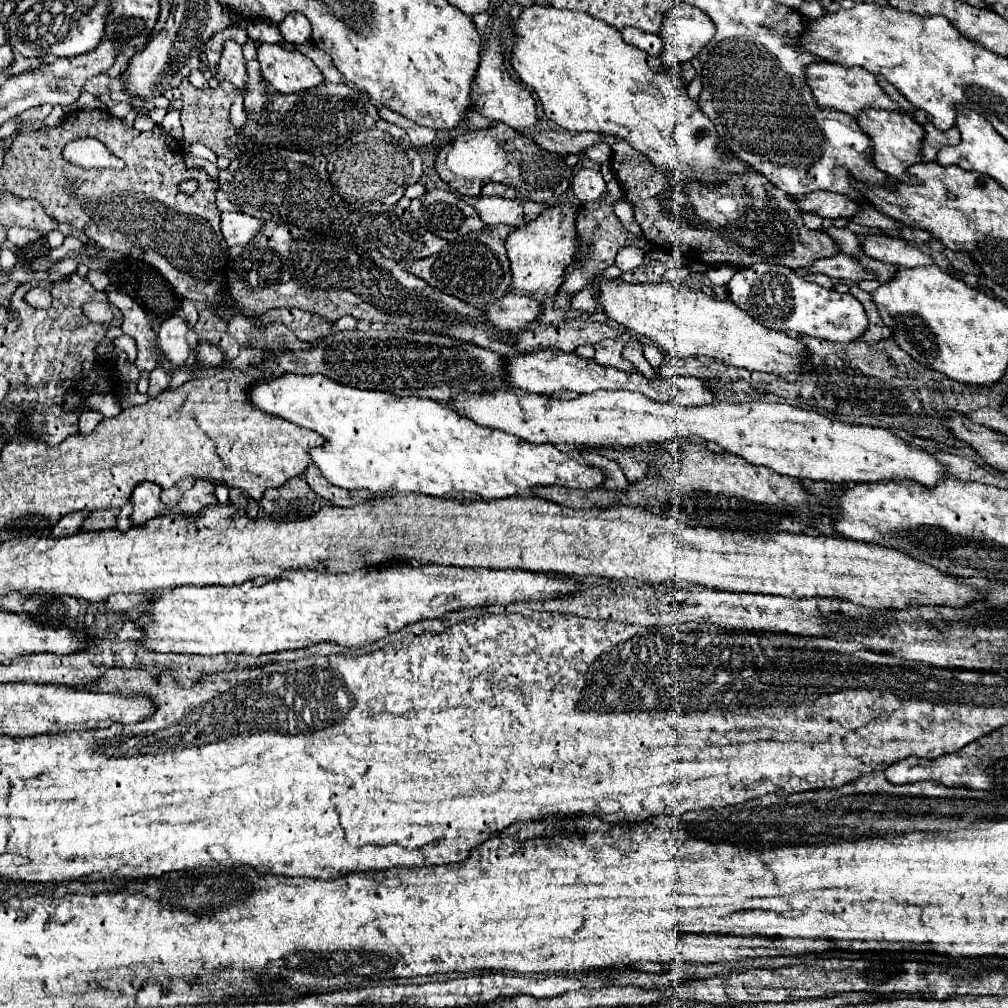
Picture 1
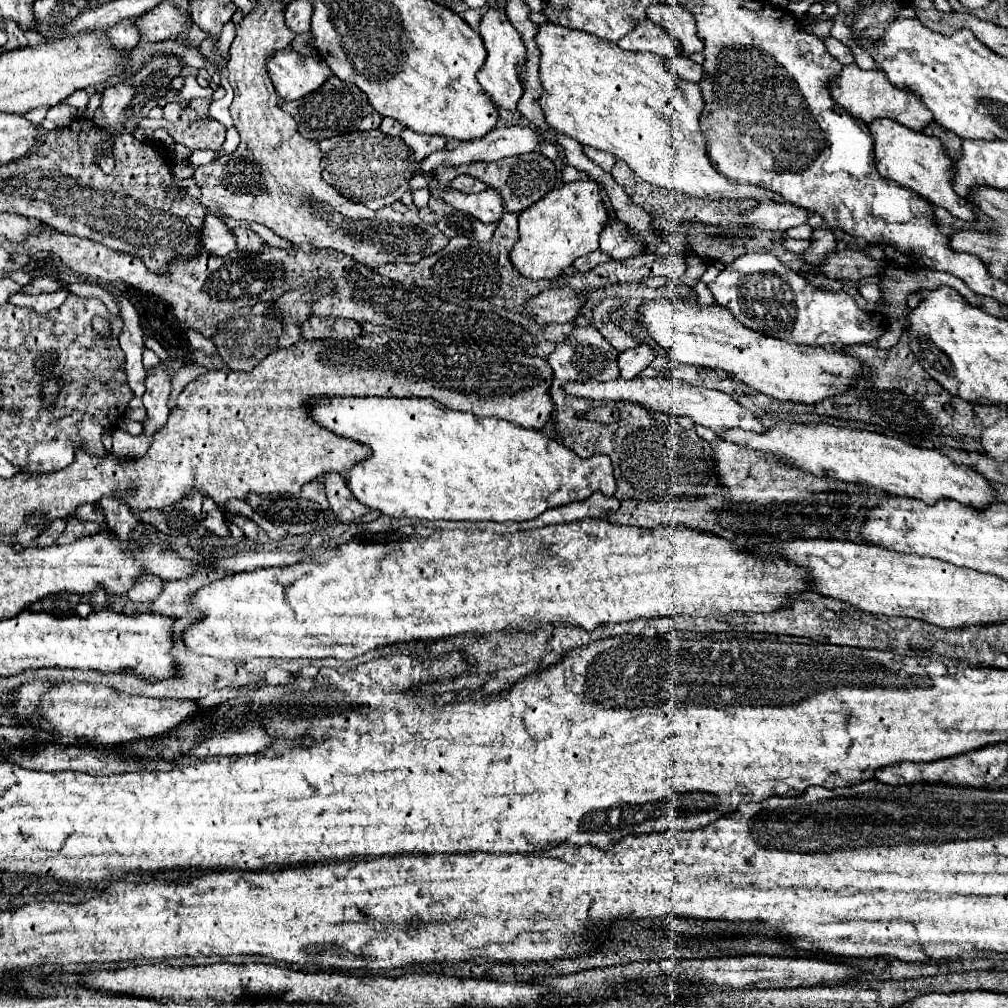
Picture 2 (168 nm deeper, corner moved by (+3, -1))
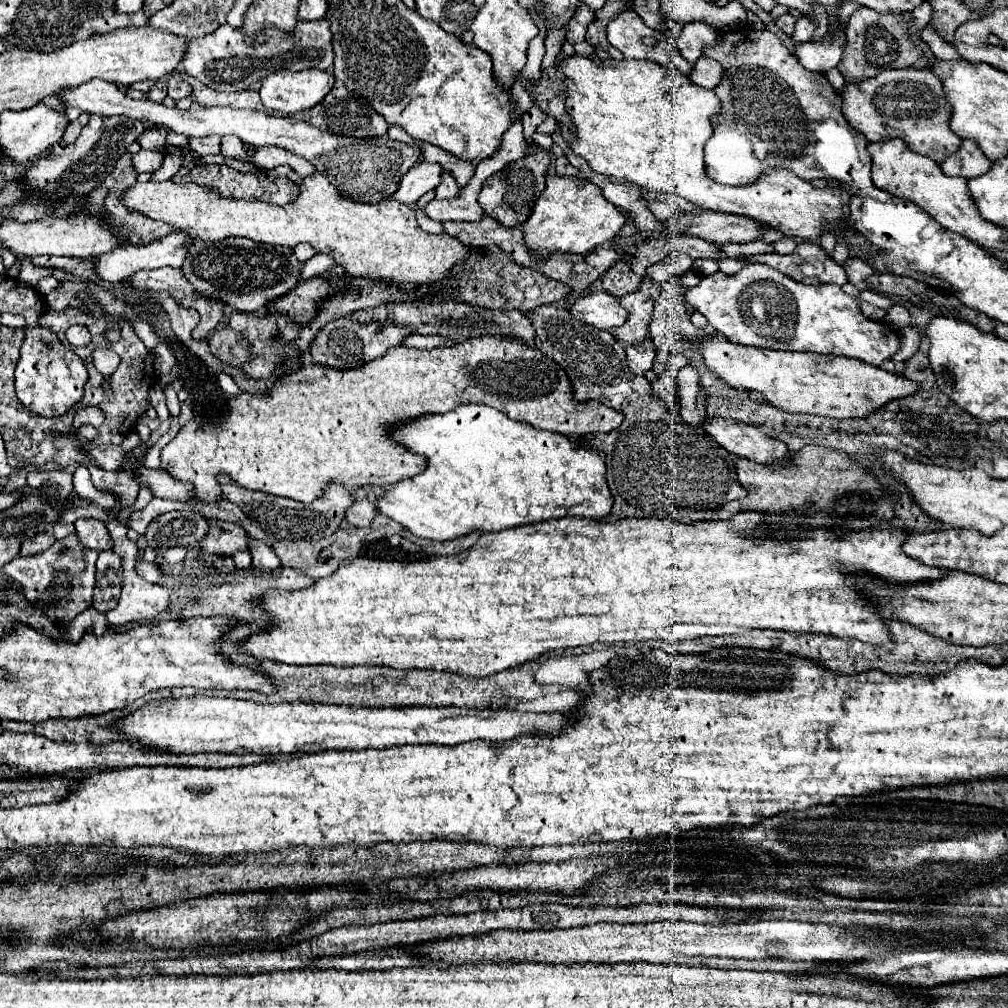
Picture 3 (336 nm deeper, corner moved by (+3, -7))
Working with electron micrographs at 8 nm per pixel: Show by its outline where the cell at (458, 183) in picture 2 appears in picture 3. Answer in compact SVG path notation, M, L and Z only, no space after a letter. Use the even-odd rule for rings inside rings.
M444 173L442 183L436 187L436 199L454 199L460 193L460 185L456 183L456 179L452 179L450 173Z

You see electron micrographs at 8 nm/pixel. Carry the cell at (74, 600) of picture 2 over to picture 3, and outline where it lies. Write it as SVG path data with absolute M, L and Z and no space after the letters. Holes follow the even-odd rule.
M72 533L64 539L58 539L44 553L38 553L32 557L16 557L8 565L4 565L2 571L24 587L26 599L34 607L38 607L48 619L52 619L54 623L68 625L78 613L82 613L92 605L92 593L96 583L94 579L96 559L98 559L98 553L92 549L86 549L80 543L78 535Z

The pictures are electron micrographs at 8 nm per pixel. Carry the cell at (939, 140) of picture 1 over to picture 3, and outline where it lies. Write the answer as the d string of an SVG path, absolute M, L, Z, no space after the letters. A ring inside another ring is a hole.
M962 143L962 157L960 161L950 161L948 159L942 163L942 169L948 175L958 175L958 177L978 177L984 175L990 169L990 161L982 155L982 151L976 147L976 143Z

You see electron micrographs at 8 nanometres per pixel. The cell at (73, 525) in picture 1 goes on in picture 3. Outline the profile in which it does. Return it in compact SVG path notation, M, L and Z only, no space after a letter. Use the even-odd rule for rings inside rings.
M40 533L40 535L36 535L36 537L32 537L32 539L26 539L26 541L22 543L20 555L36 555L36 553L42 553L42 551L46 551L54 541L56 541L54 535L50 535L50 533Z

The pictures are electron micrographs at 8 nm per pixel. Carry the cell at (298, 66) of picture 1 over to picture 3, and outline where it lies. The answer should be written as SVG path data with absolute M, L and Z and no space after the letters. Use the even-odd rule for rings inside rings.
M278 69L262 81L260 97L268 109L294 115L320 103L334 87L334 77L328 71L288 71Z

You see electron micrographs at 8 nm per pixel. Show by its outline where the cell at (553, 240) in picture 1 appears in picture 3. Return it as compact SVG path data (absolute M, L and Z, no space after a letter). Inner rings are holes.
M546 177L546 189L538 197L532 215L520 225L524 231L526 247L538 257L548 259L554 253L588 255L596 247L612 243L612 239L622 229L626 217L604 199L600 187L588 179L570 177Z

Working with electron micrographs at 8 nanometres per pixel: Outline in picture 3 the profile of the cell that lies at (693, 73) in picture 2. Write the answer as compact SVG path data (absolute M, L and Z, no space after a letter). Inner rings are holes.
M700 57L696 61L696 65L692 67L692 73L688 77L698 87L714 89L720 83L722 73L724 73L724 69L720 67L720 63L716 63L714 59L708 59L708 57Z

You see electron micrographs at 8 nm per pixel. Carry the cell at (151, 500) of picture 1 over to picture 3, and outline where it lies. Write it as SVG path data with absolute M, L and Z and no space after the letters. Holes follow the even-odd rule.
M78 519L76 521L76 531L80 537L80 543L84 547L96 549L96 551L110 551L110 531L106 529L104 521L98 519Z

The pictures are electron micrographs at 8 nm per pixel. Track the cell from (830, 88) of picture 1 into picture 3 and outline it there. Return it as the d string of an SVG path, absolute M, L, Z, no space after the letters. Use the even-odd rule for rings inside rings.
M908 67L908 69L888 69L878 73L872 79L864 79L862 83L846 83L842 91L842 113L846 121L856 127L856 131L864 133L868 141L900 137L912 145L914 151L928 155L936 163L942 163L946 155L956 151L960 145L960 137L948 131L948 105L944 103L944 93L940 91L940 83L936 83L936 75L924 69Z

